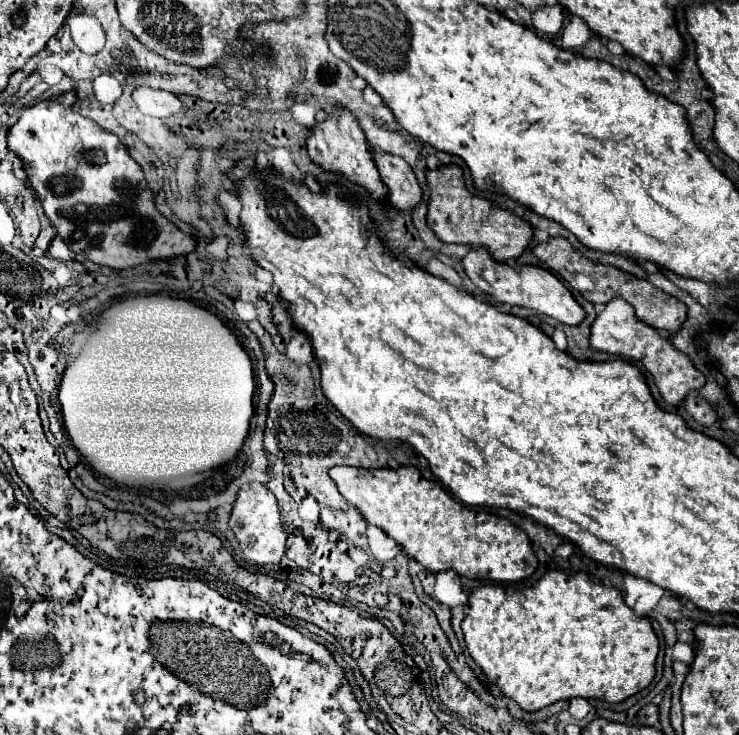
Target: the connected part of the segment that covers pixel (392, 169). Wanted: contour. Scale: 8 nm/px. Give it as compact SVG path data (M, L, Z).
M375 154L381 180L389 188L389 204L395 210L411 212L419 206L423 190L411 170L411 166L393 154Z

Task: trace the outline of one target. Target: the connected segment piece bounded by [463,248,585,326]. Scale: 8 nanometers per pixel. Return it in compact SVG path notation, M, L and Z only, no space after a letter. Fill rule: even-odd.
M473 248L465 258L463 258L463 268L469 280L481 288L485 294L493 296L497 302L511 304L511 306L523 306L537 310L541 314L547 314L567 326L577 326L585 320L585 310L575 302L567 286L549 270L541 266L521 266L517 264L511 268L509 264L501 264L493 260L493 256L485 248Z

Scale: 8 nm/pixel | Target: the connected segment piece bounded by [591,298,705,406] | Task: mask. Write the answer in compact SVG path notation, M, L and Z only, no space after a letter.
M623 298L611 300L605 306L605 310L595 318L595 322L591 326L591 348L601 350L601 352L609 352L609 354L623 354L625 358L637 360L637 362L641 359L641 364L653 374L655 386L659 388L663 400L669 406L681 404L691 390L699 390L705 386L705 376L693 366L689 356L679 352L655 328L639 322L633 306L629 302L625 302Z

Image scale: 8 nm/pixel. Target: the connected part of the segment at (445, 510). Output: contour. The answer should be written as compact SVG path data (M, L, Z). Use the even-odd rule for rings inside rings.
M333 466L329 476L339 486L341 496L351 502L369 524L381 528L389 534L413 560L421 562L429 572L443 572L453 568L457 574L471 580L513 584L531 576L537 568L537 558L533 554L531 540L527 534L511 524L507 518L499 518L487 514L483 510L475 510L453 498L445 488L437 482L425 480L415 466L399 466L399 468L353 468L353 466Z

